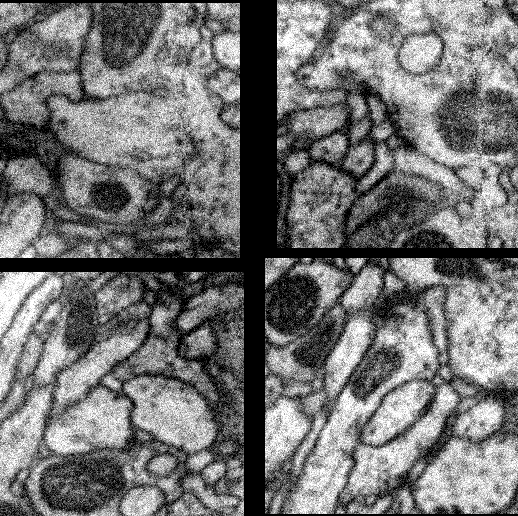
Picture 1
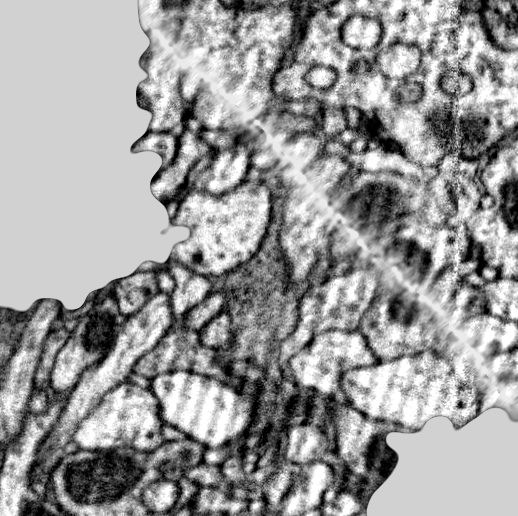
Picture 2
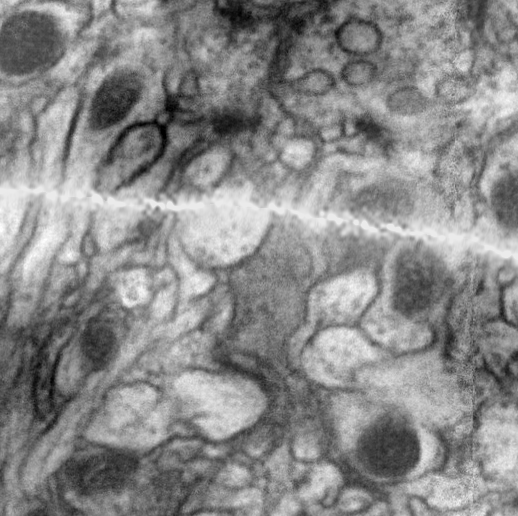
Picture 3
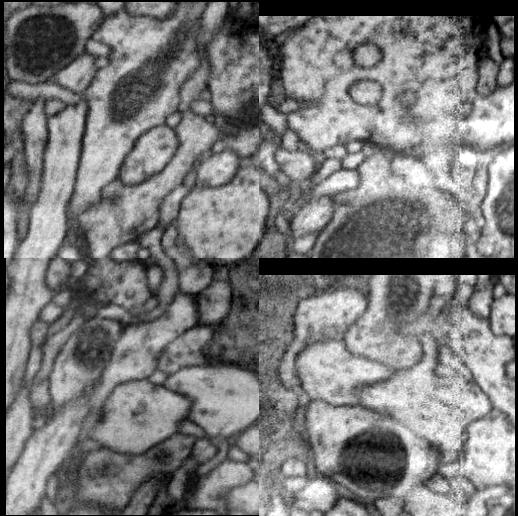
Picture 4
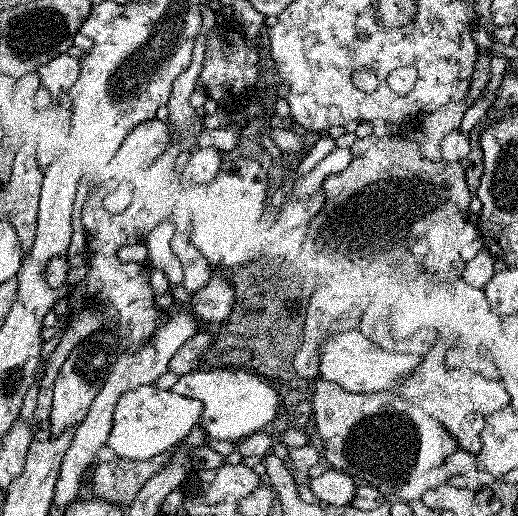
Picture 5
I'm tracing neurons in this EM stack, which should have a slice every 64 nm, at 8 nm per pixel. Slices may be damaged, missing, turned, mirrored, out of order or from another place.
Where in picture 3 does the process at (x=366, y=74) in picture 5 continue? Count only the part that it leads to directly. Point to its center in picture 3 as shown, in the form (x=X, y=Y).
(x=358, y=72)

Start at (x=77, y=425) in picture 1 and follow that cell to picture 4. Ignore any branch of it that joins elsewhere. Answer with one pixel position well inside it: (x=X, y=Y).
(x=137, y=416)

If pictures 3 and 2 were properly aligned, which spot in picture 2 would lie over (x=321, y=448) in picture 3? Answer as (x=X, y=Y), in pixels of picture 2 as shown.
(x=318, y=453)

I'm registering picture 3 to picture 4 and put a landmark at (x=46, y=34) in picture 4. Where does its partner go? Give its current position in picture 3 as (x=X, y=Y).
(x=34, y=30)

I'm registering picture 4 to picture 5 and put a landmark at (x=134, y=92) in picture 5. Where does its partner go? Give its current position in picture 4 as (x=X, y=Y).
(x=146, y=99)

